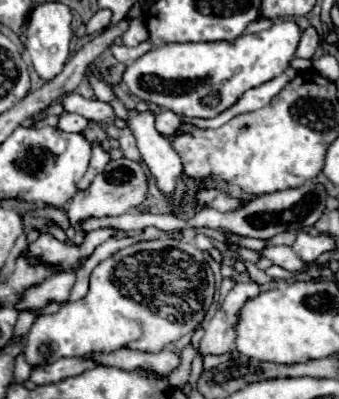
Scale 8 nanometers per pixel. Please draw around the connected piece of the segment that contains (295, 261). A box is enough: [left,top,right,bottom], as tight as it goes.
[260,246,304,272]

